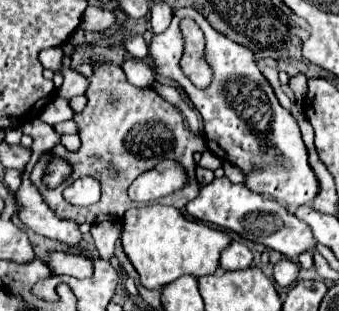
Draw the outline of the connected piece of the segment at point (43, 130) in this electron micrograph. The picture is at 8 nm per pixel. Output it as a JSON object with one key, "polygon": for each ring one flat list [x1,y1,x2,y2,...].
{"polygon":[[39,117,23,123,21,129,23,129,23,133,33,137,33,145,31,145,33,153,35,151,51,151,51,147,55,147,59,143,59,133,51,125,43,123]]}

